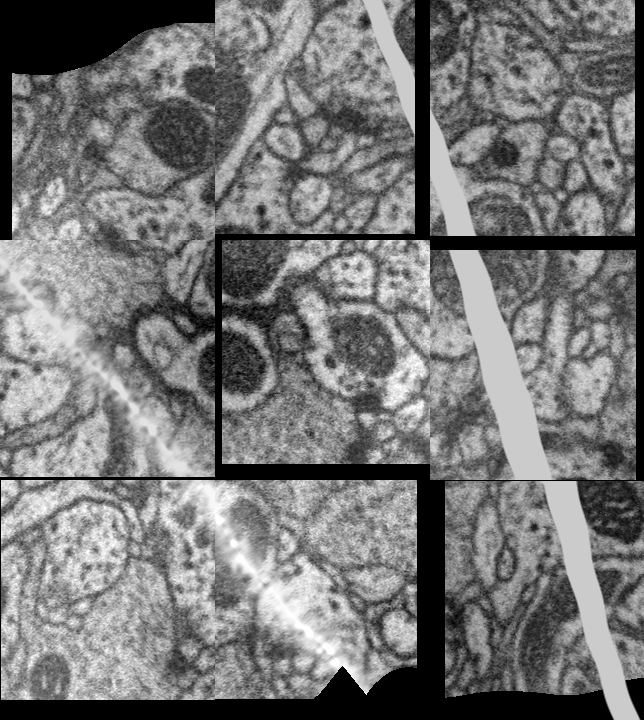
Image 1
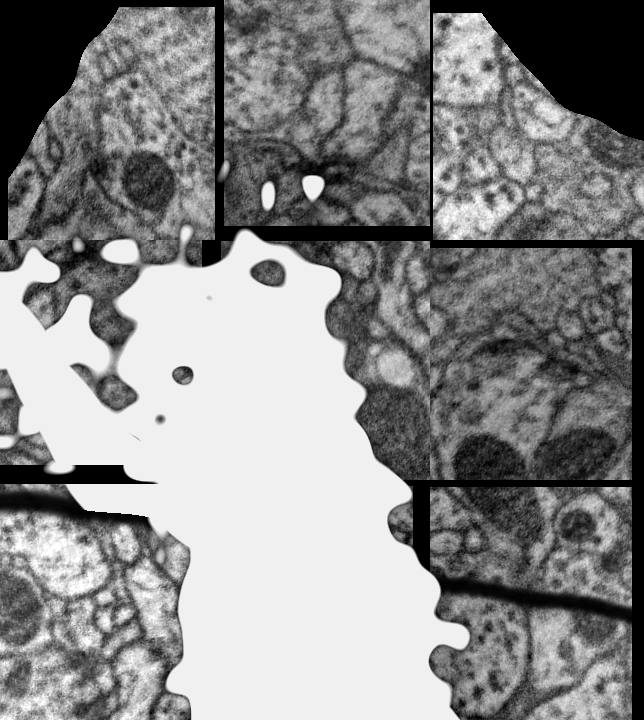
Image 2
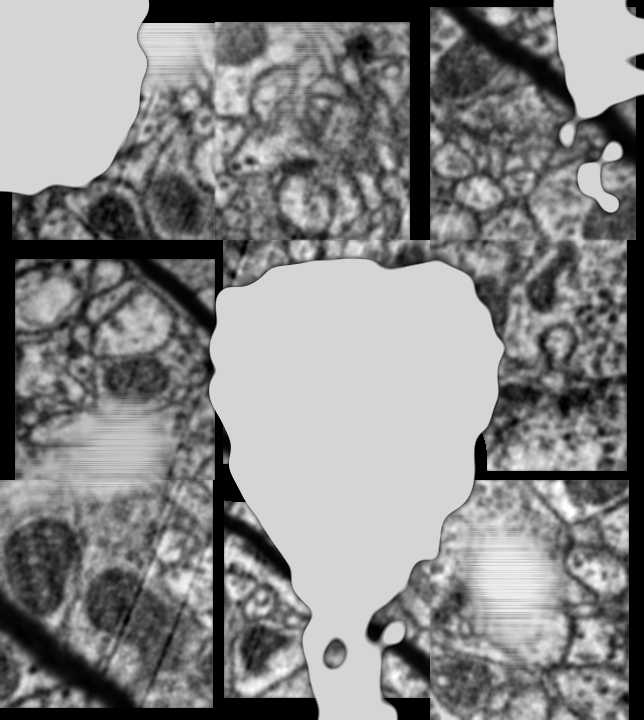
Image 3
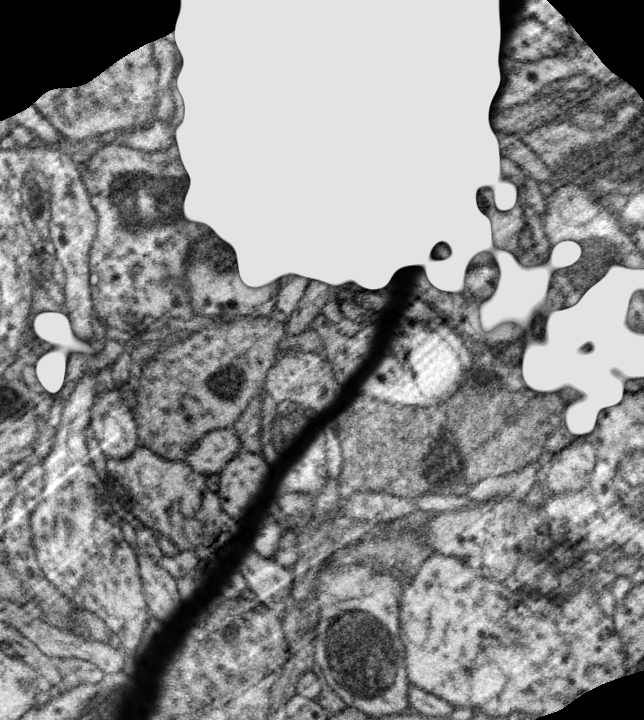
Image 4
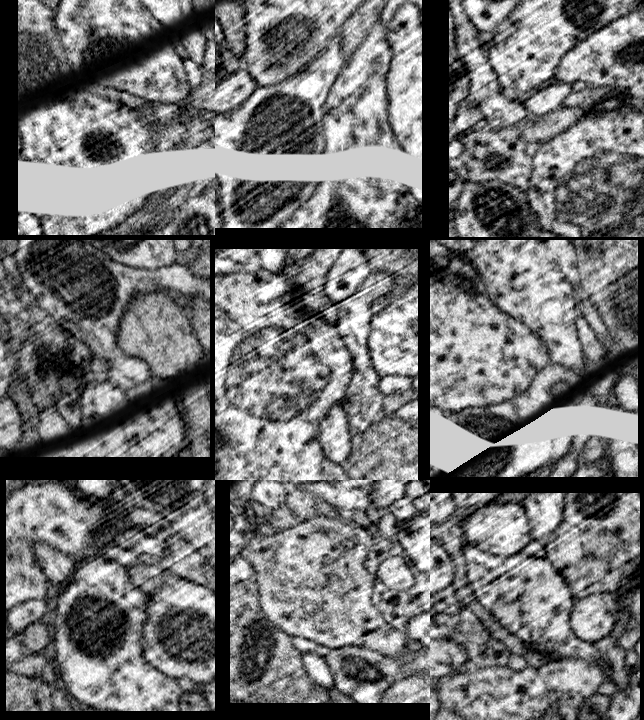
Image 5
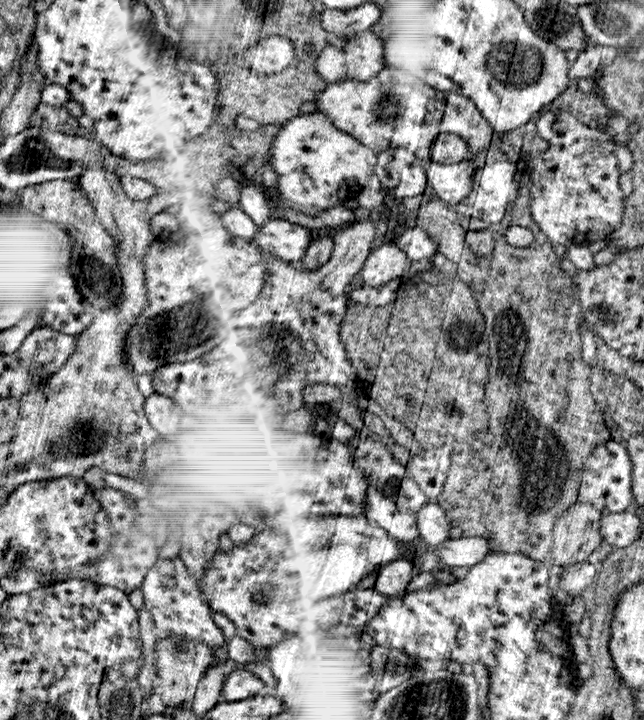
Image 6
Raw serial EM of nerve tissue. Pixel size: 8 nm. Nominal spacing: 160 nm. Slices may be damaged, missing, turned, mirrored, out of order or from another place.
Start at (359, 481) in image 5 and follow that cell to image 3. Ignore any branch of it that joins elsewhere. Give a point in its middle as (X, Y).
(97, 308)

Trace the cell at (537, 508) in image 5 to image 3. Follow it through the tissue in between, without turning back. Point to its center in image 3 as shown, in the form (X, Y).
(607, 577)

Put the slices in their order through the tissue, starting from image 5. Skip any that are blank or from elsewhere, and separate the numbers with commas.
5, 4, 3, 6, 2, 1

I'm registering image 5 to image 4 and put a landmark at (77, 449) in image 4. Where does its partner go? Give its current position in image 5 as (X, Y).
(612, 653)

